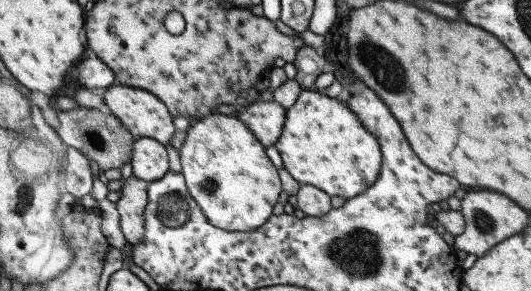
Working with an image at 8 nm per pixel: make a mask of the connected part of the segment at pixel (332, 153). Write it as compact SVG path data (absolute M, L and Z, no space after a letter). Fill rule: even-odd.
M301 91L299 93L295 105L291 105L287 109L283 131L281 131L281 137L277 139L275 147L281 155L283 169L295 181L299 181L299 185L307 183L307 185L319 187L327 195L337 195L337 197L343 197L345 201L355 195L361 195L367 187L371 187L381 169L381 151L379 151L381 147L379 147L375 135L371 131L367 131L367 127L363 127L361 119L355 115L355 111L347 103L331 99L323 91Z

